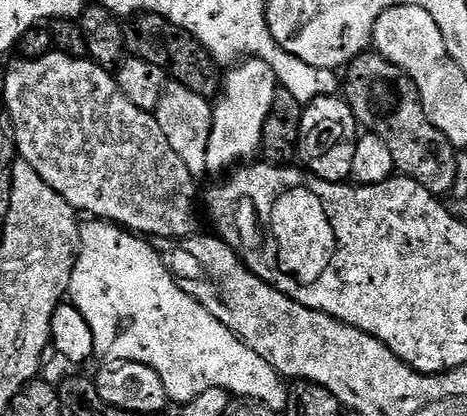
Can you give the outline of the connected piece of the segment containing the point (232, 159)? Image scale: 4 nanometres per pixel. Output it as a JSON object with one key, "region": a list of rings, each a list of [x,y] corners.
{"region":[[[244,58],[229,68],[232,69],[225,76],[223,73],[212,110],[210,146],[206,150],[206,162],[212,170],[251,161],[255,157],[252,155],[261,151],[263,124],[275,106],[278,85],[269,64],[255,58]]]}

